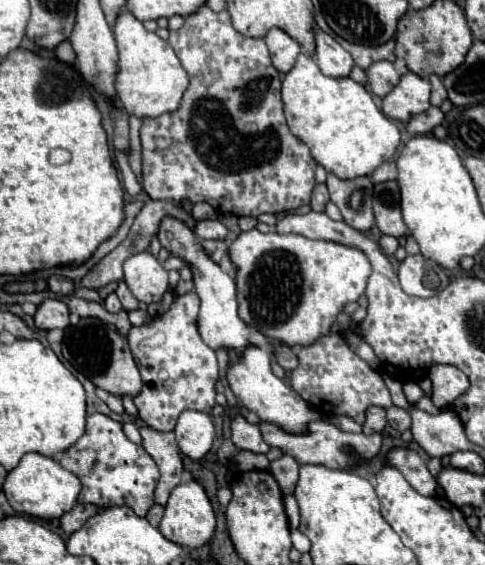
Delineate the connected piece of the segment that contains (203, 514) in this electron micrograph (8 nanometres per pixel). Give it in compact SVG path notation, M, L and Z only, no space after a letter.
M188 481L188 483L182 483L182 485L174 487L174 491L170 493L170 499L166 503L164 517L160 521L162 535L166 539L182 545L182 547L196 549L196 547L202 547L204 543L208 543L212 539L214 527L216 527L214 509L212 509L202 485L198 485L196 481Z

